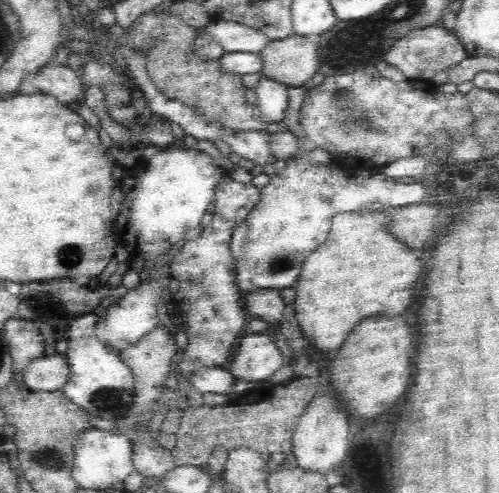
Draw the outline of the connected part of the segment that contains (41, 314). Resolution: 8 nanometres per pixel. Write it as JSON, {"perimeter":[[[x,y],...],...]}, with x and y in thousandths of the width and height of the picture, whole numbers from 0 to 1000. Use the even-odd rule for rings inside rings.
{"perimeter":[[[208,548],[204,560],[188,562],[188,568],[172,580],[156,580],[152,572],[140,572],[136,564],[112,564],[100,572],[58,572],[42,582],[36,609],[38,621],[34,643],[62,649],[68,655],[88,653],[92,661],[104,661],[110,684],[136,682],[136,653],[148,645],[160,645],[172,633],[188,633],[192,621],[200,621],[204,609],[222,609],[224,588],[220,588],[220,560],[224,548]]]}

